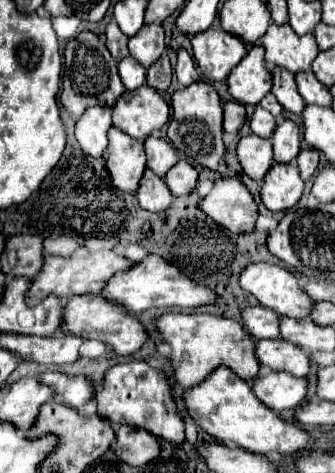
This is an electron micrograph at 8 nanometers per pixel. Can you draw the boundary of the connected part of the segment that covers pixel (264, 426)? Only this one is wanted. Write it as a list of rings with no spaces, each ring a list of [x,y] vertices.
[[[218,367],[202,385],[196,385],[182,395],[186,403],[188,415],[214,439],[230,441],[250,453],[266,455],[266,453],[296,453],[306,445],[306,431],[296,427],[294,423],[286,423],[272,409],[262,405],[250,391],[250,385],[240,379],[228,367]]]

